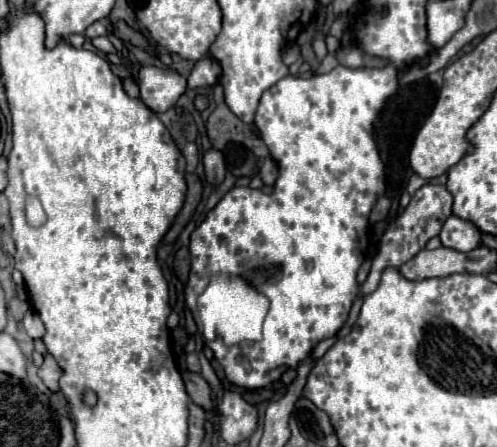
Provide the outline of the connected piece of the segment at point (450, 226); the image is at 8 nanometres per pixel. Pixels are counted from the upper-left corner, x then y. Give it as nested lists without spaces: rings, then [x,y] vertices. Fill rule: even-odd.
[[[452,215],[446,219],[440,231],[440,241],[444,247],[452,247],[458,251],[472,251],[474,247],[480,245],[480,231],[474,223]]]

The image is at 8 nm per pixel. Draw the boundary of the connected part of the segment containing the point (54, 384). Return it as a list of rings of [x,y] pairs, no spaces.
[[[44,355],[44,363],[40,367],[40,377],[42,381],[52,389],[52,391],[58,391],[58,379],[62,377],[62,369],[60,365],[56,363],[56,359],[52,355]]]

